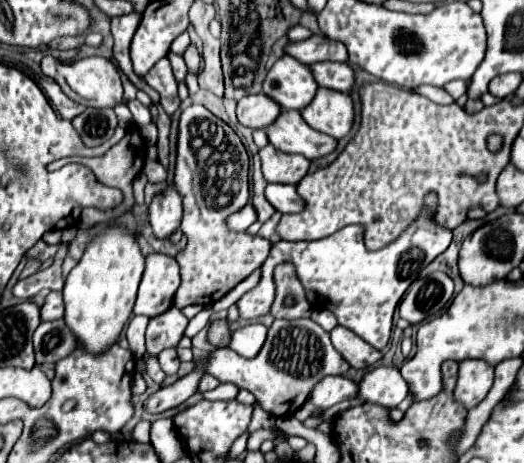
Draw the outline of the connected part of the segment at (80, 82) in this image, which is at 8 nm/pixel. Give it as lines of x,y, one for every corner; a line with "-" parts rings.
45,55
41,61
41,71
47,77
55,79
67,97
71,97
73,101
86,107
114,108
123,99
121,75
119,75
117,67
113,65
113,61
109,61
105,57
85,57
85,59
79,59
73,63
61,63
55,57

